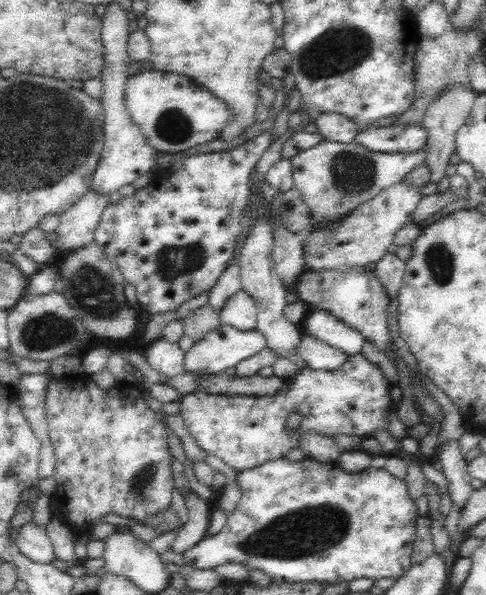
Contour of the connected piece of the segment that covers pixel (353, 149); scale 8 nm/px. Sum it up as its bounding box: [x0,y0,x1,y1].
[290,140,426,229]

